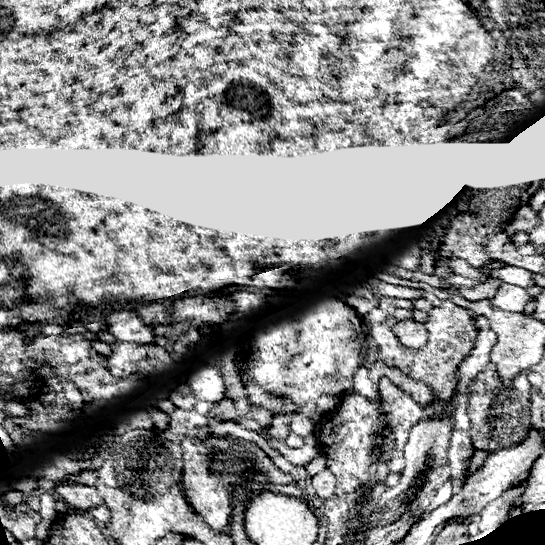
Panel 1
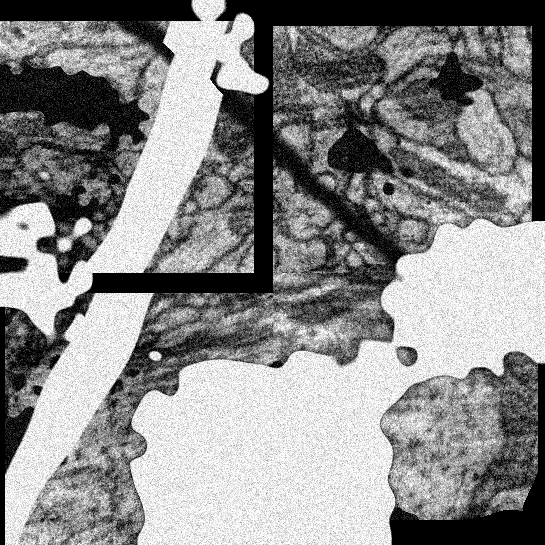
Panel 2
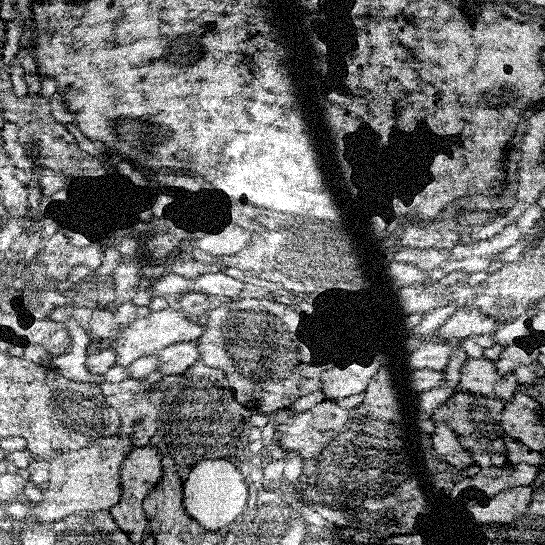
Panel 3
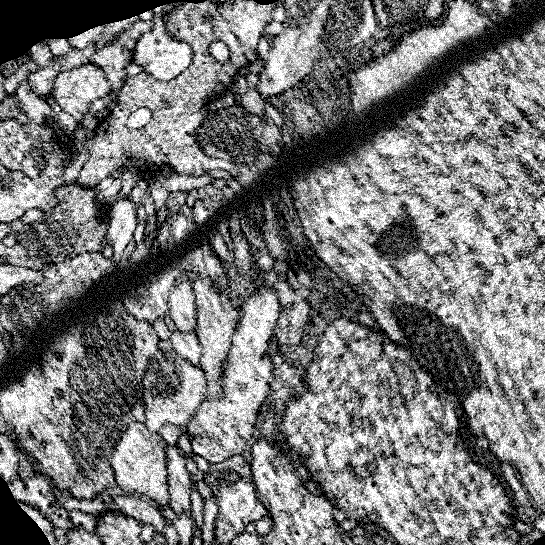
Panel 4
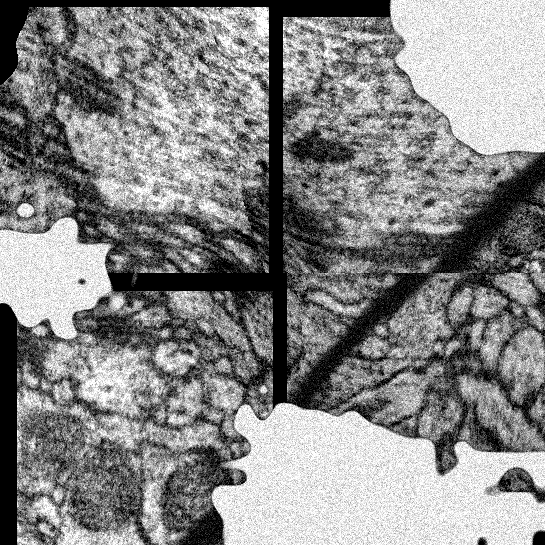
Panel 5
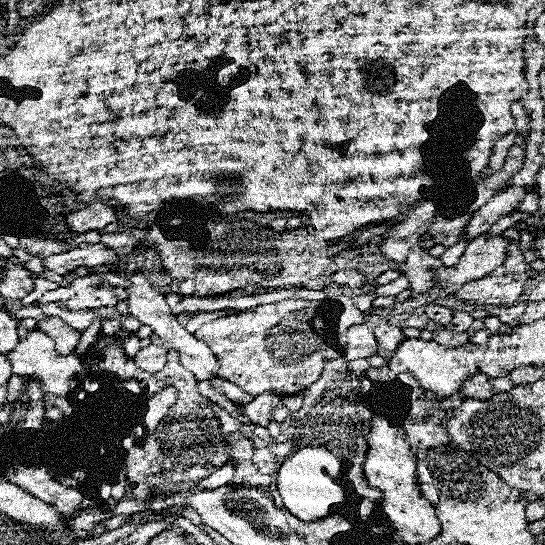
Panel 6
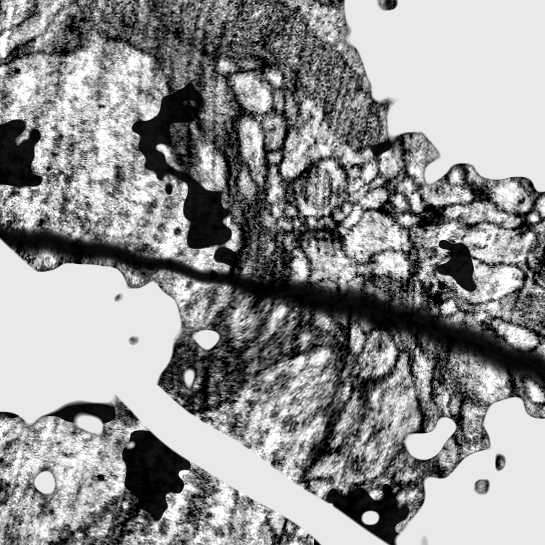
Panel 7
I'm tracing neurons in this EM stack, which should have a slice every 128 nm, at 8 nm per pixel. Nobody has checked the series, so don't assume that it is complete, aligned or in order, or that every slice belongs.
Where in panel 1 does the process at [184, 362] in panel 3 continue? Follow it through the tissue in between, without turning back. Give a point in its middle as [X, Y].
[206, 382]

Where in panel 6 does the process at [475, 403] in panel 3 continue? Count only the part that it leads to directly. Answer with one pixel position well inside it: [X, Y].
[21, 420]

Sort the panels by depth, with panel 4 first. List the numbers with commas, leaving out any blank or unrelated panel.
4, 7, 2, 5, 1, 6, 3

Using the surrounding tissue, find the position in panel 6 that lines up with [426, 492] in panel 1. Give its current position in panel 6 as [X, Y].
[179, 494]

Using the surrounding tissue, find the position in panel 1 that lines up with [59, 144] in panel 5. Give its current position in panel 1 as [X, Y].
[4, 286]

